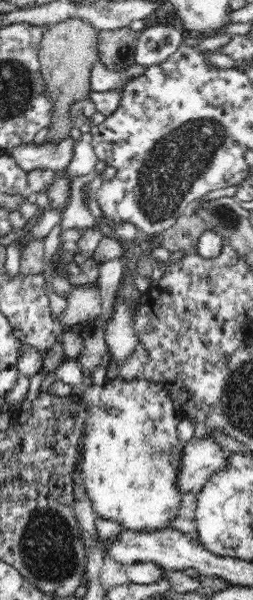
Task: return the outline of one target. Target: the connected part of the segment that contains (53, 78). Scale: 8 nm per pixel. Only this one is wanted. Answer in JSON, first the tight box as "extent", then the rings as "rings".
{"extent":[38,17,101,141],"rings":[[[80,17],[65,18],[50,25],[43,34],[38,52],[40,70],[55,105],[47,140],[57,141],[68,137],[70,128],[76,125],[76,120],[69,117],[69,109],[72,104],[86,100],[90,94],[90,69],[96,61],[101,60],[99,40],[100,31]]]}

